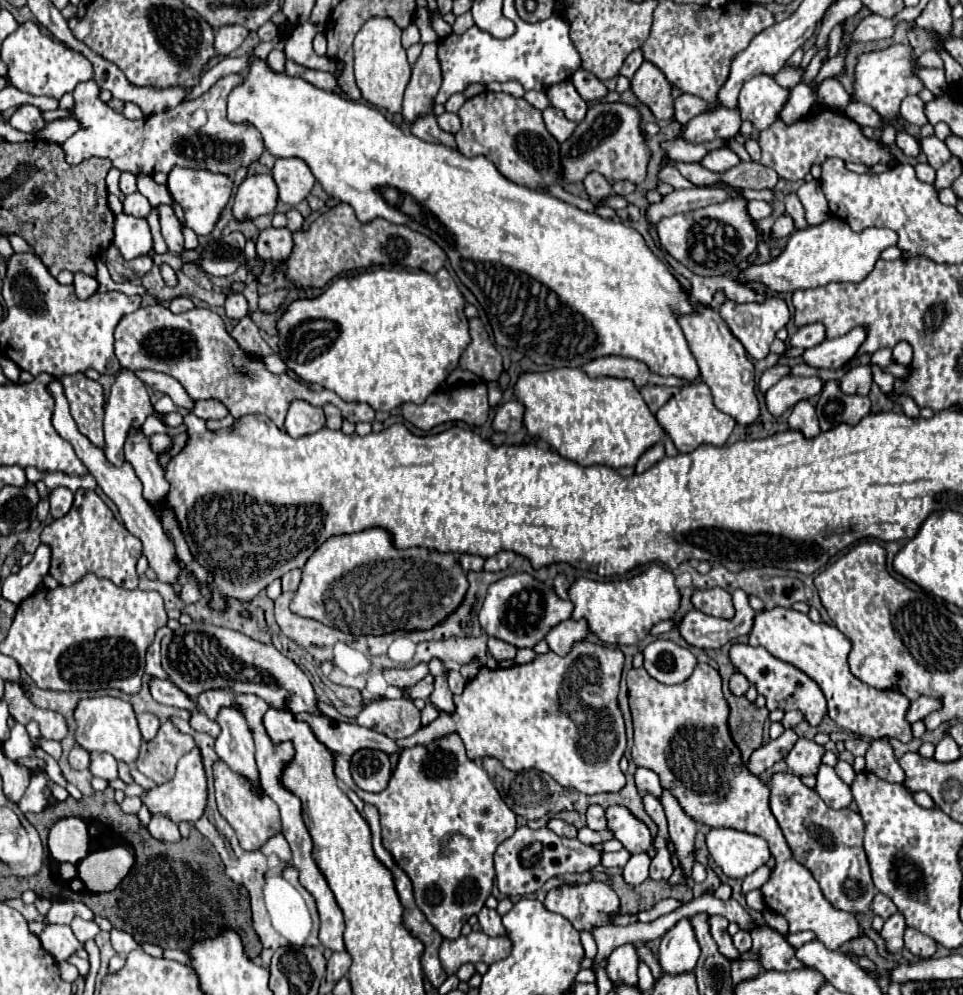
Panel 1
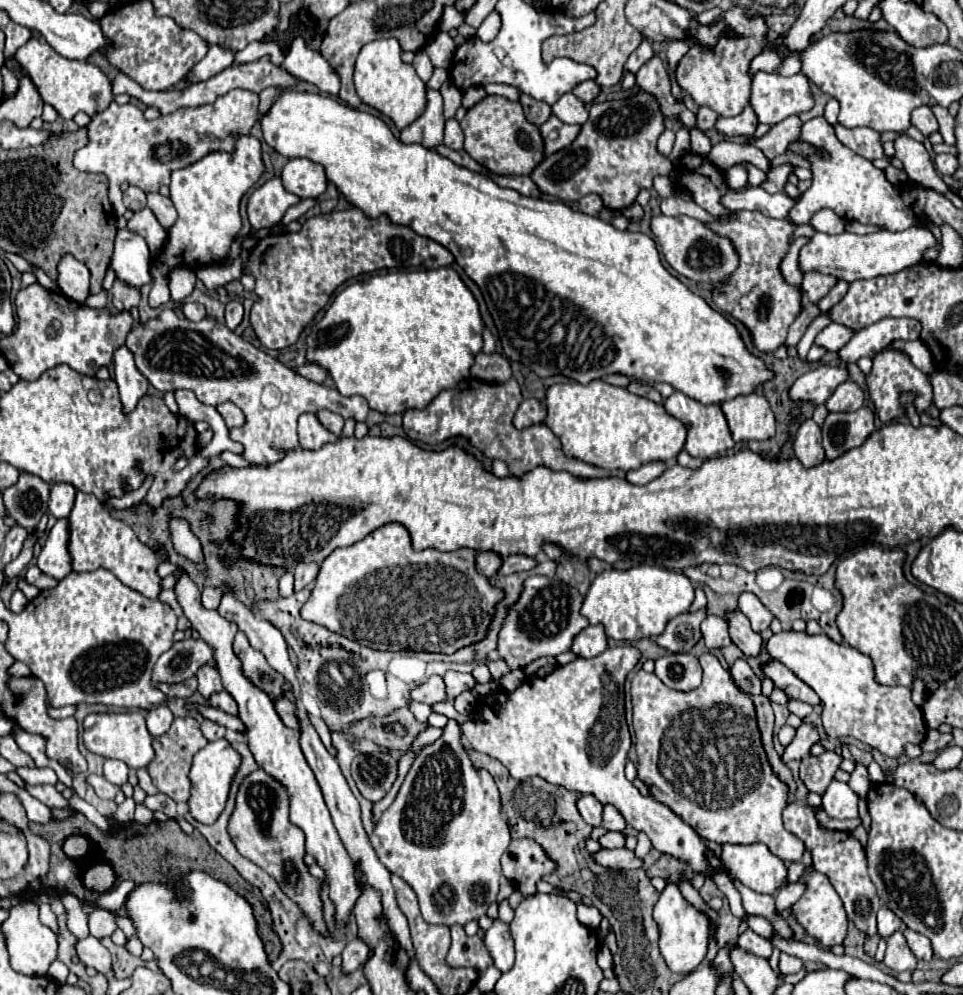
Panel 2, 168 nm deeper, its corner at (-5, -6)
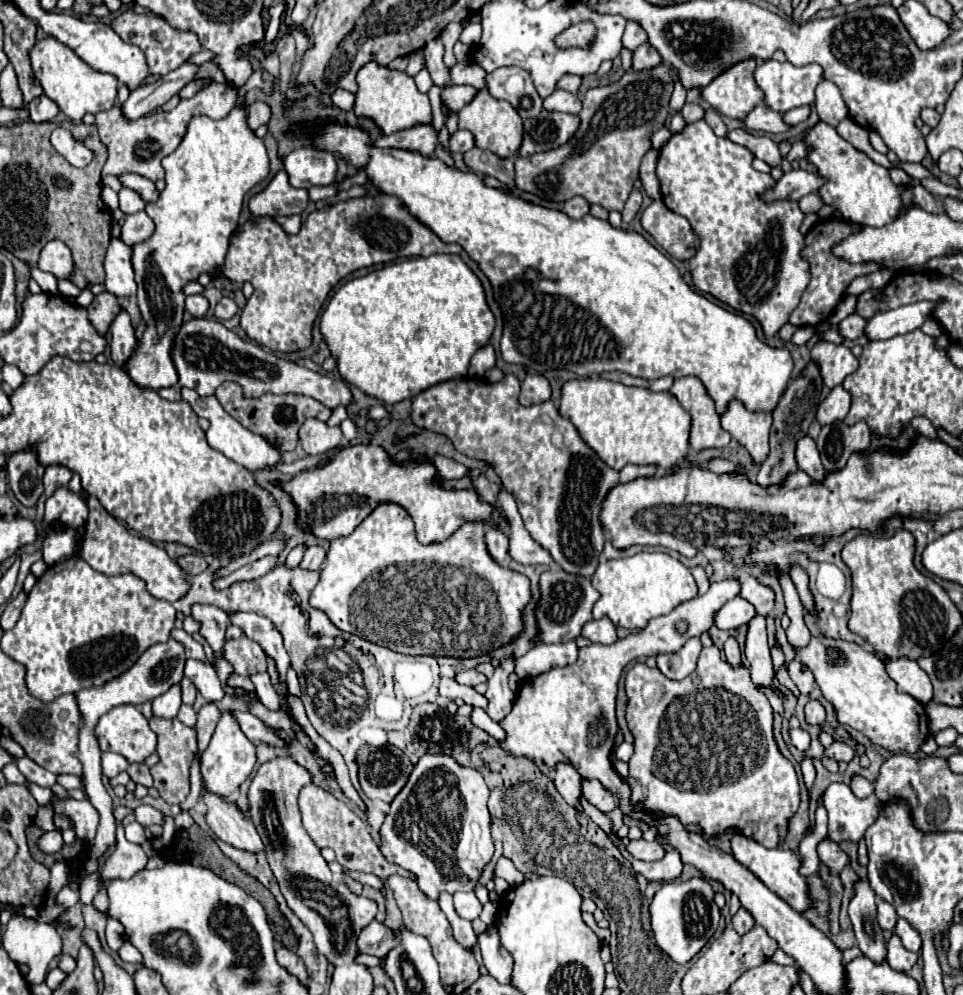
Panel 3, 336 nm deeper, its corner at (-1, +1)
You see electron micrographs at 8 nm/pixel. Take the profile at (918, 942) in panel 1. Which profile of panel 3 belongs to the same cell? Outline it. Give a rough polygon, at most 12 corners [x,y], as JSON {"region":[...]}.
{"region":[[898,918],[896,936],[904,948],[918,952],[922,938],[904,918]]}

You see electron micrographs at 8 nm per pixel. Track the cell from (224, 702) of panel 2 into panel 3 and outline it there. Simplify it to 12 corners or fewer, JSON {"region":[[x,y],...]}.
{"region":[[188,658],[184,676],[208,702],[224,696],[210,664]]}

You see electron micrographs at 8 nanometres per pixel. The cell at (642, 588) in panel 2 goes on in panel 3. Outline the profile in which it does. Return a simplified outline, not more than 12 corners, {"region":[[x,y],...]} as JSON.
{"region":[[666,552],[604,560],[594,618],[642,630],[698,596]]}

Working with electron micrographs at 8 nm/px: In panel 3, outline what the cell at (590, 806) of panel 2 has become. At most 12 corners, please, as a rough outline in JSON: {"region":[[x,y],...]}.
{"region":[[566,762],[556,764],[554,784],[560,796],[580,808],[580,774]]}

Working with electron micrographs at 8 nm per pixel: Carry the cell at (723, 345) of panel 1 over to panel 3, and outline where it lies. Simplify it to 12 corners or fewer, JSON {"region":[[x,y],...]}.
{"region":[[738,400],[720,416],[722,428],[754,464],[768,458],[772,416]]}

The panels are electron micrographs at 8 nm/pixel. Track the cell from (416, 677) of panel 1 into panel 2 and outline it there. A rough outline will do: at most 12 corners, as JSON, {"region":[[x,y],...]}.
{"region":[[432,675],[412,691],[412,699],[428,703],[444,701],[442,677]]}

